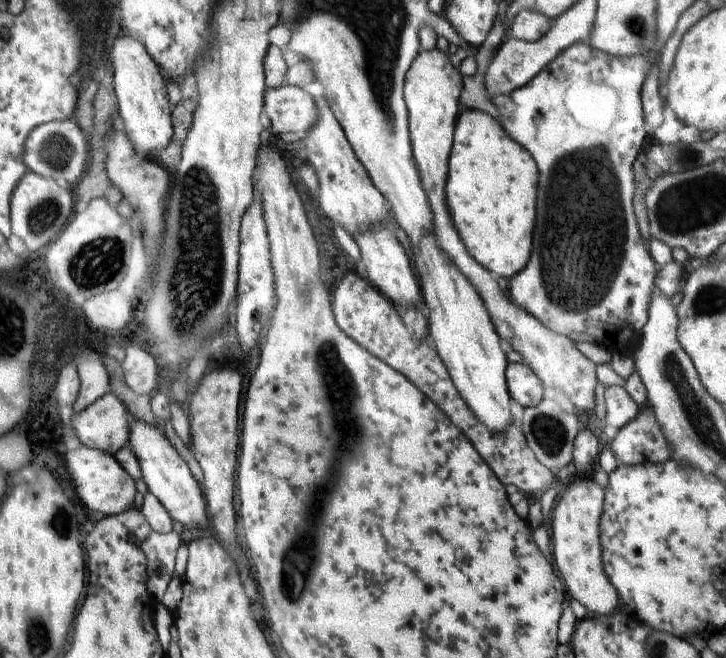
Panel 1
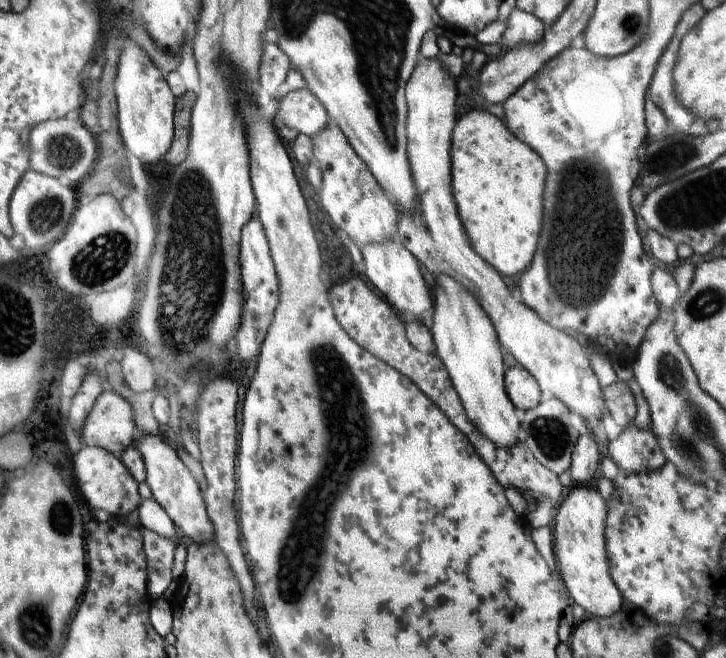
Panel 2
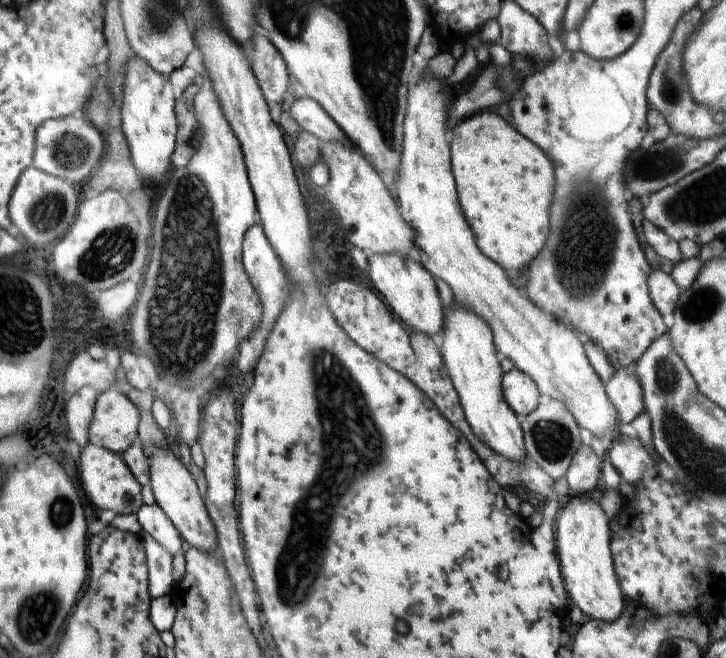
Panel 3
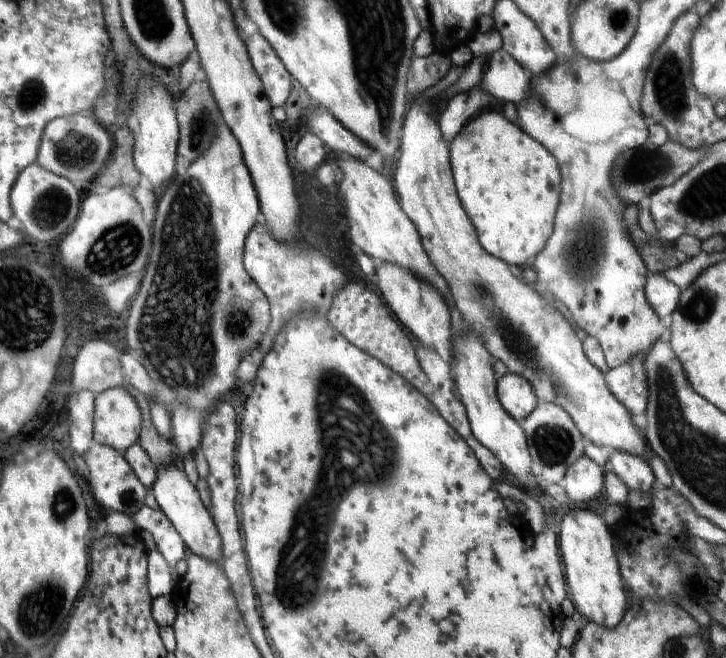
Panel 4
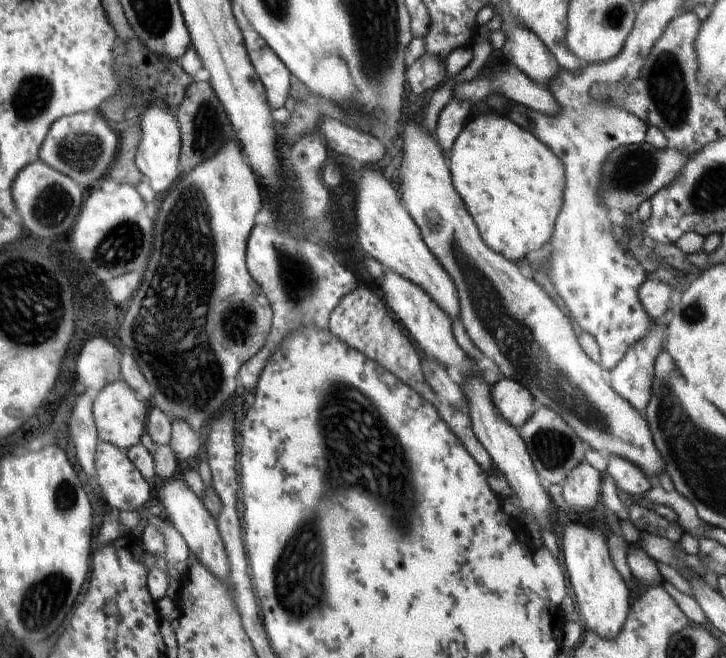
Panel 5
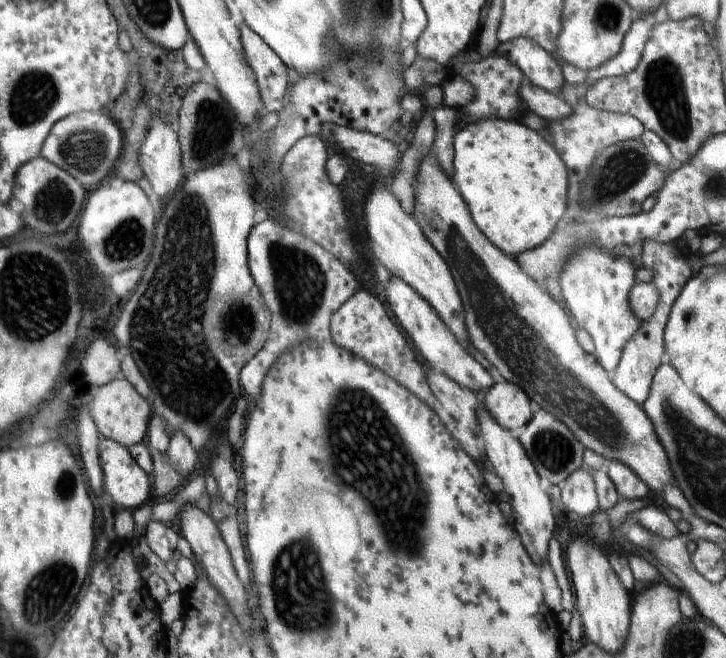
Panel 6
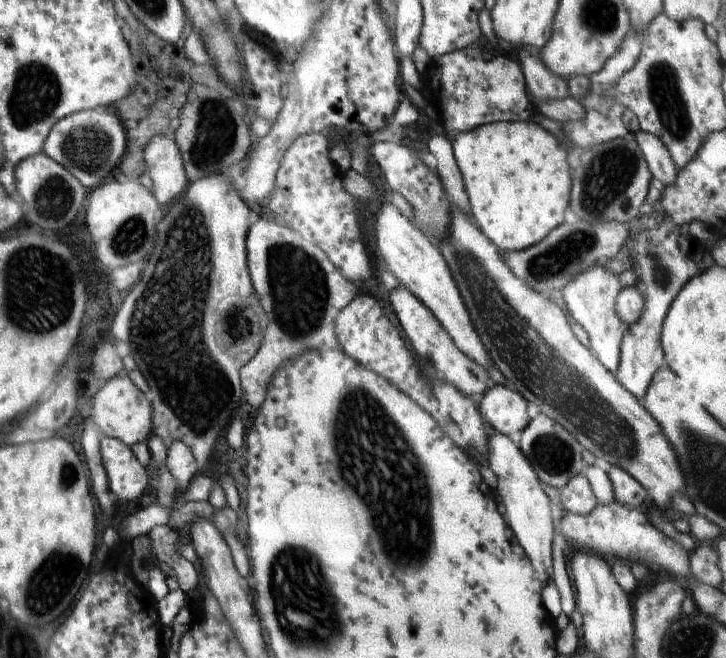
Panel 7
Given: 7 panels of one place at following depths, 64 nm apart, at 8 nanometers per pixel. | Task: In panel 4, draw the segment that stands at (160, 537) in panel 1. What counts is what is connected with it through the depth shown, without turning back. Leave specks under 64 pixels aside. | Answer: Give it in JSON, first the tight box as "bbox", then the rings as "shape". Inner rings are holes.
{"bbox":[147,548,173,599],"shape":[[[158,548],[148,551],[147,587],[153,599],[172,595],[173,578],[168,568],[168,562]]]}

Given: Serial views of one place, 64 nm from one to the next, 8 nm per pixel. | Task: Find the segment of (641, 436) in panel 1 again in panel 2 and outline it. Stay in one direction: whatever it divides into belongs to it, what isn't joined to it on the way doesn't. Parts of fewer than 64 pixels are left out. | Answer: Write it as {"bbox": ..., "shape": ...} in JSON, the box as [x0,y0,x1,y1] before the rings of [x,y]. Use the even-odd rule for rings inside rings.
{"bbox":[608,424,667,474],"shape":[[[630,424],[630,428],[609,442],[608,450],[608,455],[623,474],[654,472],[667,461],[656,442],[656,436],[652,434],[651,426],[638,430]]]}

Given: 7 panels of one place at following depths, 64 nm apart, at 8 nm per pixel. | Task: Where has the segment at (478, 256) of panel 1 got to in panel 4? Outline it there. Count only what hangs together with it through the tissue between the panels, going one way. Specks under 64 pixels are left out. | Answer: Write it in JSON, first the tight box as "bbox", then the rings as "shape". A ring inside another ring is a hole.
{"bbox":[448,111,560,271],"shape":[[[496,111],[482,112],[472,117],[448,144],[454,184],[460,202],[462,202],[466,214],[468,214],[468,218],[470,218],[474,228],[476,228],[479,233],[480,246],[482,246],[488,254],[500,258],[500,260],[504,260],[511,269],[519,271],[526,266],[532,266],[538,253],[542,252],[546,240],[550,238],[552,228],[554,228],[554,216],[556,216],[556,208],[558,208],[558,200],[560,200],[560,168],[558,168],[556,158],[554,158],[542,144],[538,144],[538,142],[532,140],[526,132],[522,132],[519,125],[510,122],[510,120],[504,118],[502,113]]]}

